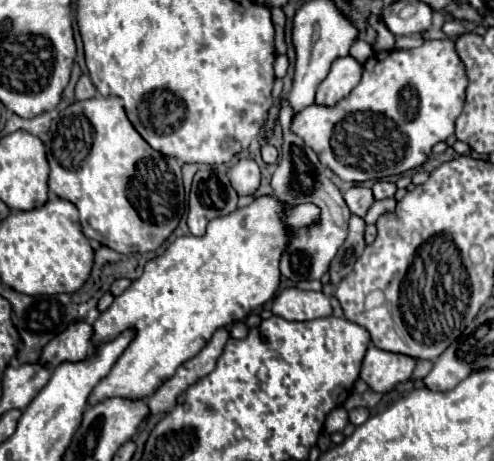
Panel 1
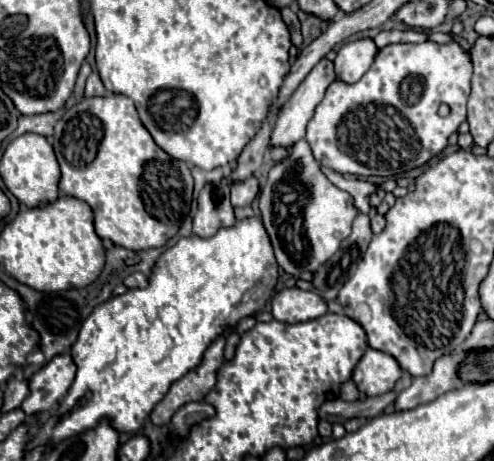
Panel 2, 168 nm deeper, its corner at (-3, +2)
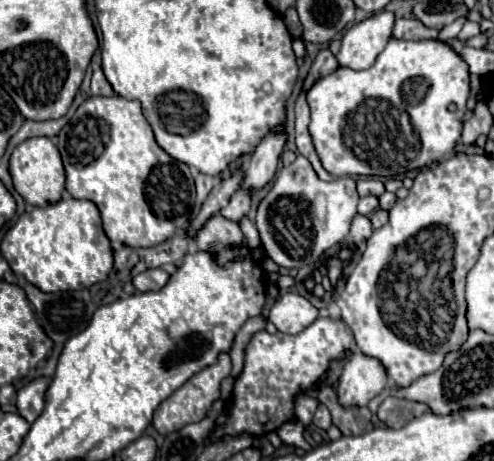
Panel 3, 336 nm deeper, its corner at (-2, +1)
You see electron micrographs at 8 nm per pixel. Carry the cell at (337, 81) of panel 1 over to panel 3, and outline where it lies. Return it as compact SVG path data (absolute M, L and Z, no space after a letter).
M382 11L346 31L342 39L340 53L336 55L342 67L350 67L356 71L370 69L378 57L378 53L386 47L394 27L394 13Z

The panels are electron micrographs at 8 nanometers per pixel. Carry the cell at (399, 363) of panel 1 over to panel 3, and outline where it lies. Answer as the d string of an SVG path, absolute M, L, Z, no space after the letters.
M354 353L340 375L338 399L342 405L366 405L370 399L382 393L386 387L388 373L380 361L374 357L364 357L364 353Z

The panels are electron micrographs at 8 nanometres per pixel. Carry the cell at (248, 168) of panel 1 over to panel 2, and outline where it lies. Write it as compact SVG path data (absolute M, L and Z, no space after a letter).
M251 176L249 180L245 180L241 184L233 184L233 188L231 188L231 204L233 204L233 208L249 206L255 200L257 194L259 194L259 184L257 184L257 178Z

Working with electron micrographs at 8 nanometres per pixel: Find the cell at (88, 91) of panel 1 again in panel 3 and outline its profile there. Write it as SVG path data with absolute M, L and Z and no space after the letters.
M98 55L94 57L92 67L94 67L94 73L92 73L92 95L104 95L104 97L114 95L114 91L112 91L110 83L106 81L104 73L100 71L100 65L98 65Z

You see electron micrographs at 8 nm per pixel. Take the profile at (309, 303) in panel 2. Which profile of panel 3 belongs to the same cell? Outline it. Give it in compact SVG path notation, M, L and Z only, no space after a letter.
M288 291L276 299L268 319L282 333L300 333L318 317L318 309L294 291Z

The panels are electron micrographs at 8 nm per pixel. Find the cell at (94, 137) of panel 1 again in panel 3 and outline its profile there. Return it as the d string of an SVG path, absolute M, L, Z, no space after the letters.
M90 97L86 99L58 133L58 151L66 169L66 191L74 199L88 199L96 203L102 215L102 227L110 241L122 241L128 247L154 247L170 239L178 229L188 225L190 211L196 201L194 177L188 165L176 161L158 147L148 121L142 115L140 103L112 97Z

